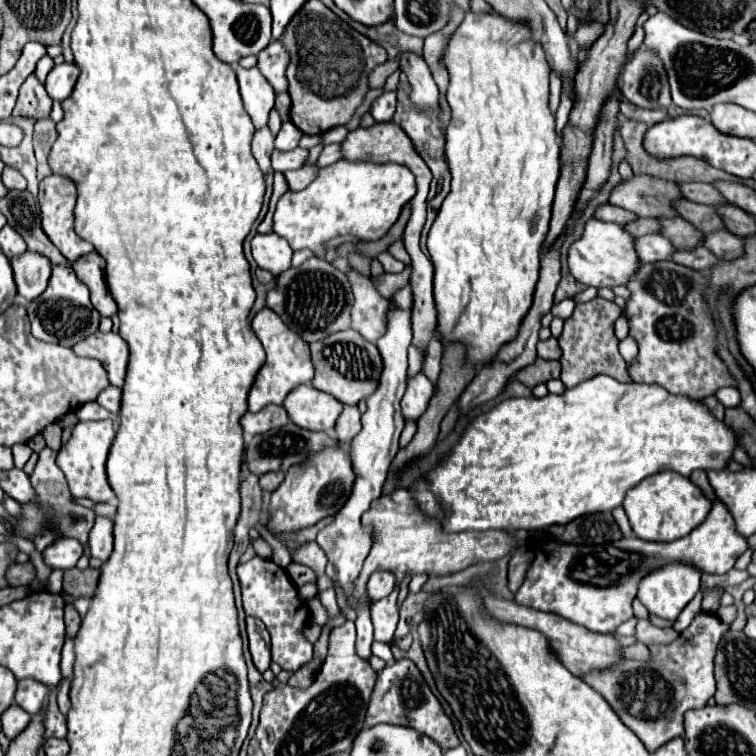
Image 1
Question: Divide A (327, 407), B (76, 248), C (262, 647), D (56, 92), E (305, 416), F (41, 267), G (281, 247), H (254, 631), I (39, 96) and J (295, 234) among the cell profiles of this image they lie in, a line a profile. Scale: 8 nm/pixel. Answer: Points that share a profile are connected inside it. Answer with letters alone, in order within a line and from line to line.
A E
B
C H
D
F
G
I
J

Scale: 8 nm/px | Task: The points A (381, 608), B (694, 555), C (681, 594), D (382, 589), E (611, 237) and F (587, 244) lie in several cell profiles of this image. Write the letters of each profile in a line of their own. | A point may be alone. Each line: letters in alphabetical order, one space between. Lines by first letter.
A
B
C
D
E F

